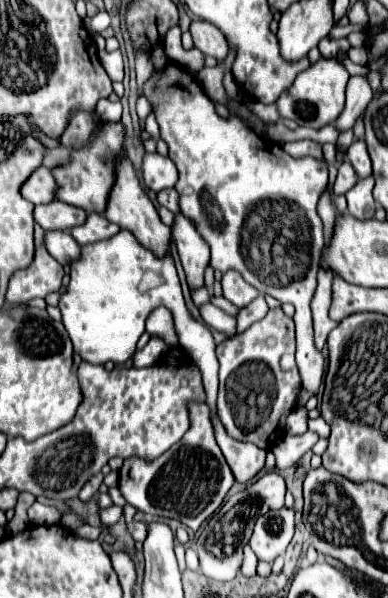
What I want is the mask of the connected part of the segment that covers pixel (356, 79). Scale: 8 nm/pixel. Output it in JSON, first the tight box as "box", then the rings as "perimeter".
{"box":[334,76,372,132],"perimeter":[[[352,76],[348,80],[348,88],[346,88],[344,112],[340,112],[340,116],[334,122],[336,130],[338,132],[350,130],[370,100],[372,100],[372,90],[370,90],[366,78],[364,76]]]}

